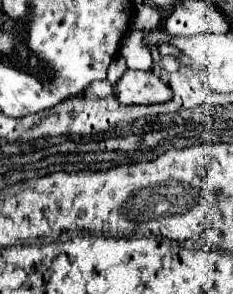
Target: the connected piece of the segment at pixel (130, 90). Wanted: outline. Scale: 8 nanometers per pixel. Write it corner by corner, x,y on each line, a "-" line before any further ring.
127,70
117,82
117,100
123,106
151,106
173,98
173,90
163,84
153,72

